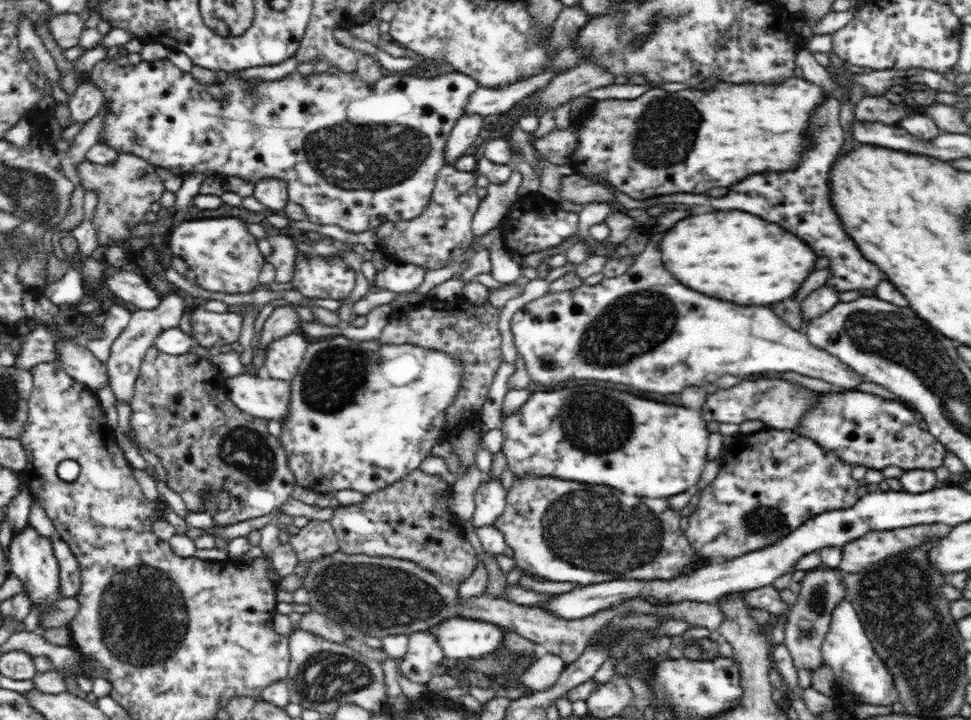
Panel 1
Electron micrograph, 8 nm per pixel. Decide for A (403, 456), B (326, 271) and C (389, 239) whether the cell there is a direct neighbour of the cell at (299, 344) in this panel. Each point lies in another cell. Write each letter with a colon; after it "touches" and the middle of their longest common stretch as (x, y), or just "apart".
A: touches (300, 362)
B: apart
C: apart

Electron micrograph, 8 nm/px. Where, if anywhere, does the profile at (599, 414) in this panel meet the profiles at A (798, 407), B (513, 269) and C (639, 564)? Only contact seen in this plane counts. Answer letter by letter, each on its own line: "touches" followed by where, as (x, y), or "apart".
A: touches (702, 416)
B: apart
C: touches (564, 479)

